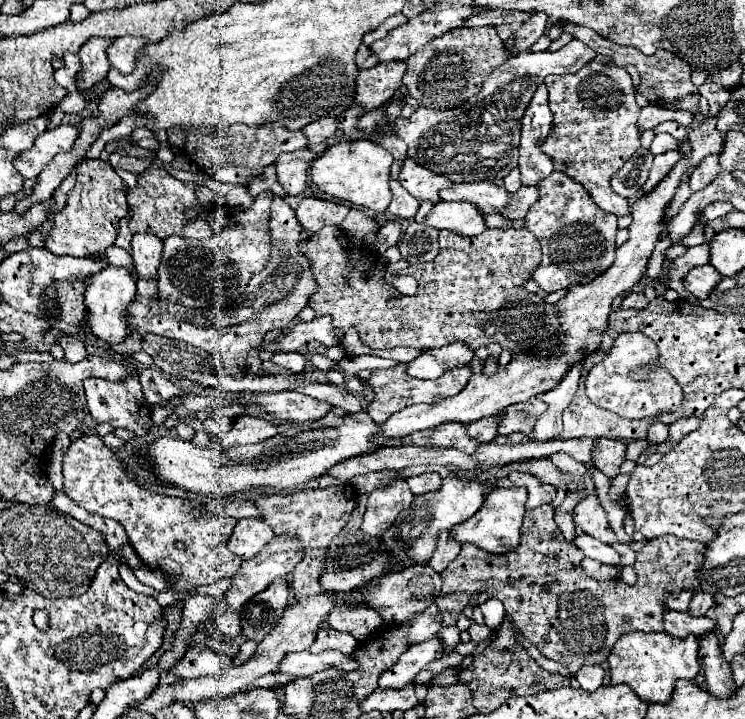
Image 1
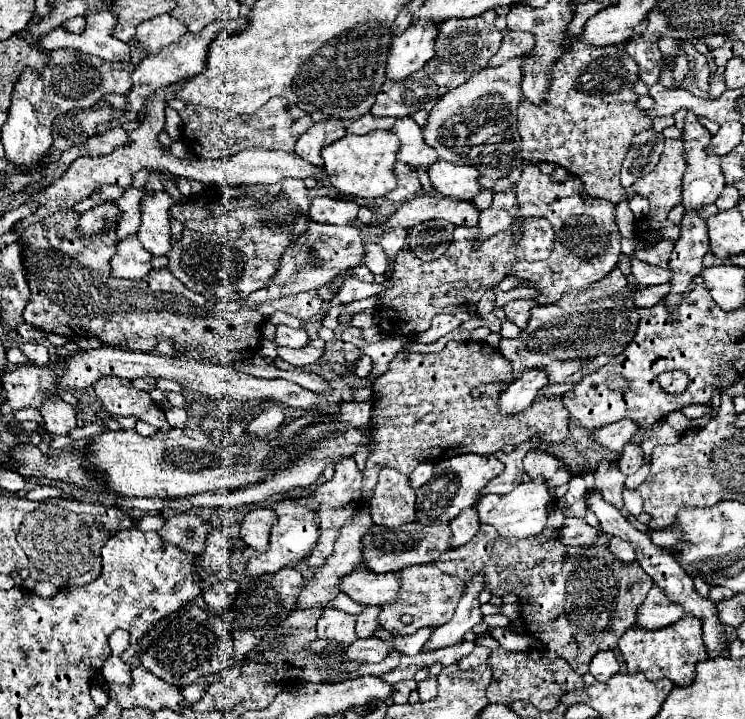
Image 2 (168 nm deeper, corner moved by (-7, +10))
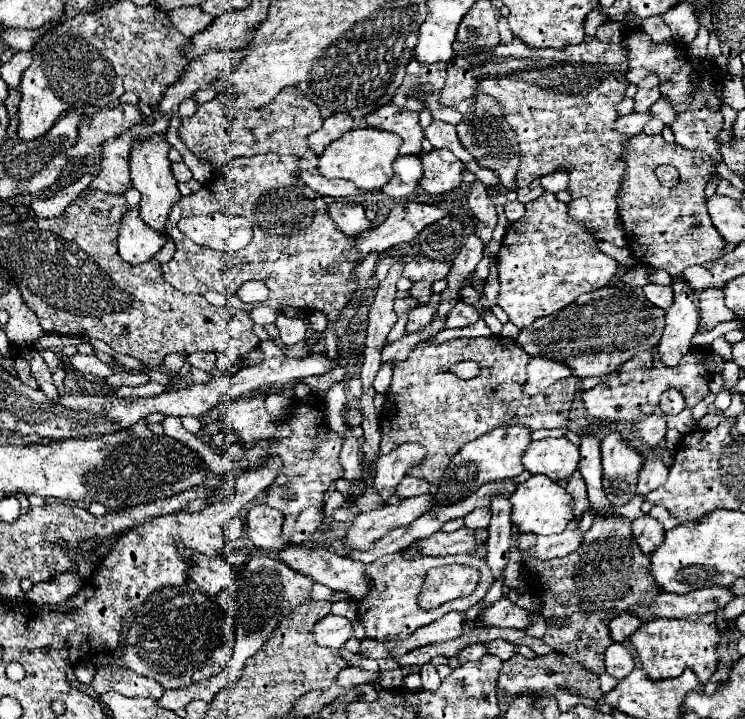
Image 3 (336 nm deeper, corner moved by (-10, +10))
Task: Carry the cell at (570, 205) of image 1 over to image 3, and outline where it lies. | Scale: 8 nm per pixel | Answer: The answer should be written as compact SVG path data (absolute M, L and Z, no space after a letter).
M544 192L526 204L526 214L514 222L498 250L500 294L496 304L518 328L530 326L536 318L550 316L572 304L580 294L608 286L618 274L618 262L596 248L596 238L568 218L568 208L552 192Z

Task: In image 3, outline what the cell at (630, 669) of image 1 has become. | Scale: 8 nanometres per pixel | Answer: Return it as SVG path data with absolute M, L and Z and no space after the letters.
M706 614L696 622L676 622L668 618L660 618L656 622L644 622L640 630L630 636L634 644L642 668L648 672L652 680L676 678L684 672L684 668L692 668L702 684L706 684L718 666L718 644L720 644L720 630L716 626L716 614Z

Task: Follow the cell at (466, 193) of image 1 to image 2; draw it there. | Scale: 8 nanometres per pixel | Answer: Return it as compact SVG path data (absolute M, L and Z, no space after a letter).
M437 160L429 168L429 178L433 186L449 198L455 200L473 200L477 194L483 192L479 182L479 172L473 166L455 166L445 160Z

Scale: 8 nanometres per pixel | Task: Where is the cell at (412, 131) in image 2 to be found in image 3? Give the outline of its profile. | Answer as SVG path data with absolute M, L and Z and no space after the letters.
M394 104L382 106L380 110L366 116L366 124L370 128L394 132L402 138L400 154L418 154L422 150L422 128L416 112L406 108L398 108Z

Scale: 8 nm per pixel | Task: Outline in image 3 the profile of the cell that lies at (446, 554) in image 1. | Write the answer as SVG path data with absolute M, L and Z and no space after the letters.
M476 508L472 510L466 518L464 518L466 526L472 530L480 530L480 528L488 528L490 522L490 510L488 508Z

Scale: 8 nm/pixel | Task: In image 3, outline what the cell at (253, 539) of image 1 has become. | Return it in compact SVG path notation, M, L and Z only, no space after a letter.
M258 504L248 512L246 530L248 530L250 540L258 548L276 552L280 550L280 546L284 546L282 522L284 522L284 516L280 510L274 510L266 504Z

